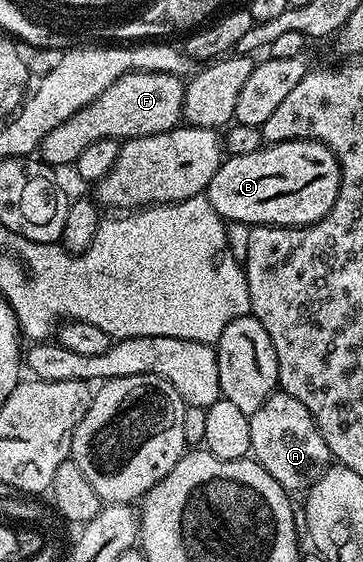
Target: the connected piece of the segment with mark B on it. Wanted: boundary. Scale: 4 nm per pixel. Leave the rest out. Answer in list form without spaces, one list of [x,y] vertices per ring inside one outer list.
[[[275,141],[263,144],[248,155],[227,156],[222,166],[212,175],[204,196],[212,203],[212,211],[227,223],[238,222],[249,227],[279,225],[298,229],[302,225],[315,225],[336,203],[336,195],[342,186],[342,172],[333,151],[318,141]]]

